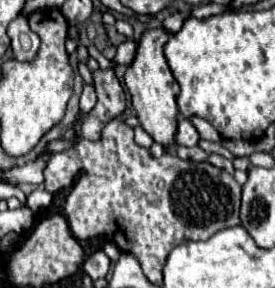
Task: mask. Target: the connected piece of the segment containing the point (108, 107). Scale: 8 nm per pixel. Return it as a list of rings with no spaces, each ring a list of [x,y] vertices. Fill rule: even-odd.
[[[95,70],[93,80],[95,80],[97,104],[81,126],[83,138],[87,140],[99,140],[103,124],[117,118],[125,110],[125,104],[127,104],[123,86],[119,84],[113,70]]]

